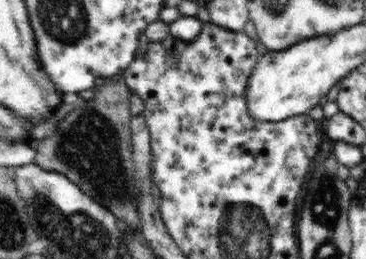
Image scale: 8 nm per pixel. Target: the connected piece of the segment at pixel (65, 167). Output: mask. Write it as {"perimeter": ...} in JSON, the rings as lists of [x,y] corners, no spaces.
{"perimeter":[[[123,75],[109,77],[103,85],[95,86],[91,99],[79,102],[72,112],[57,122],[53,134],[40,140],[34,163],[45,171],[57,171],[69,177],[83,193],[114,213],[125,228],[140,234],[141,222],[135,199],[141,191],[131,160],[130,94]]]}

